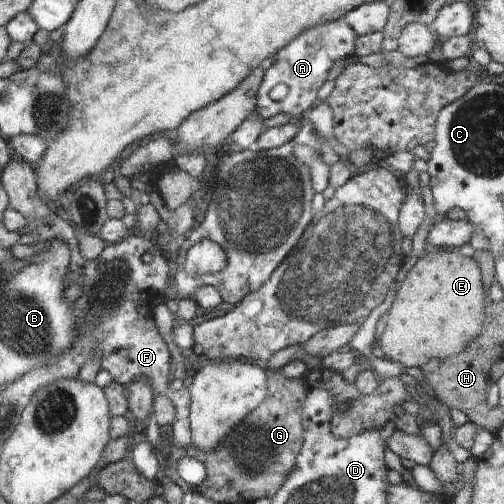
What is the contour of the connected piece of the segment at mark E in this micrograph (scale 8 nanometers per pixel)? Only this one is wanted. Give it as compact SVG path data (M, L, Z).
M452 250L426 252L397 288L385 315L386 327L377 353L405 367L423 367L434 359L459 355L482 332L484 286L476 259Z

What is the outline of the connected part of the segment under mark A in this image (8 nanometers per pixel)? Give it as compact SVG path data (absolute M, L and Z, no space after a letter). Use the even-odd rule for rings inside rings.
M330 20L316 24L314 28L307 28L298 38L284 45L274 56L276 62L263 74L257 90L256 114L263 119L279 113L290 117L305 116L305 113L318 102L318 90L326 82L334 62L355 55L356 38L357 34L344 20ZM276 86L288 88L286 96L278 101L270 98L270 92Z

